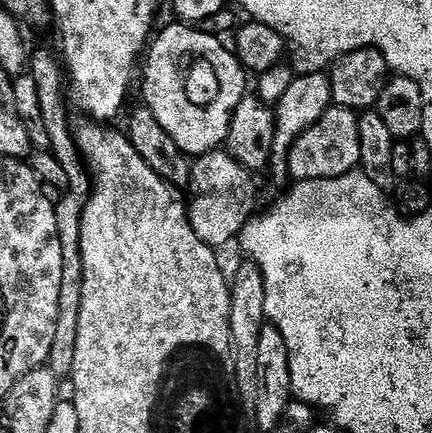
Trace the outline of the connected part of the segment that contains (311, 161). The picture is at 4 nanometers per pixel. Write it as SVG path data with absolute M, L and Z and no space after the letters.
M329 107L306 133L302 133L294 141L288 154L288 175L293 180L302 179L333 179L360 167L359 125L360 115L357 112L337 107Z

